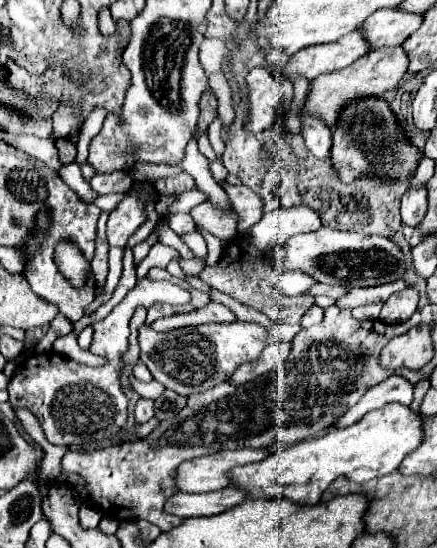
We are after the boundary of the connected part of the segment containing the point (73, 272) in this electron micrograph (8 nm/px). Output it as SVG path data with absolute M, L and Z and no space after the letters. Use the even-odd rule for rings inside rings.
M72 244L56 246L56 264L64 272L64 276L68 276L76 286L84 284L84 280L88 276L88 264L86 264L84 256L80 256L80 252L76 252L76 248L72 248Z

